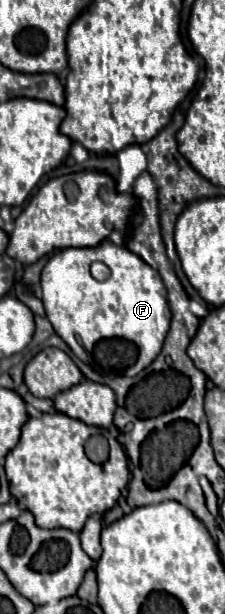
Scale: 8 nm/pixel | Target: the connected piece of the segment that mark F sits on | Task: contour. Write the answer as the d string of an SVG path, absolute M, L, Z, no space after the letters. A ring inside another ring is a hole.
M102 241L94 249L62 249L52 255L50 261L44 265L40 287L46 317L52 323L54 331L66 341L72 353L84 363L88 363L92 369L102 369L112 375L134 377L144 371L160 353L166 331L170 327L170 309L166 301L164 283L148 263L144 263L124 245ZM92 261L102 261L110 269L110 277L104 281L96 281L90 275Z

